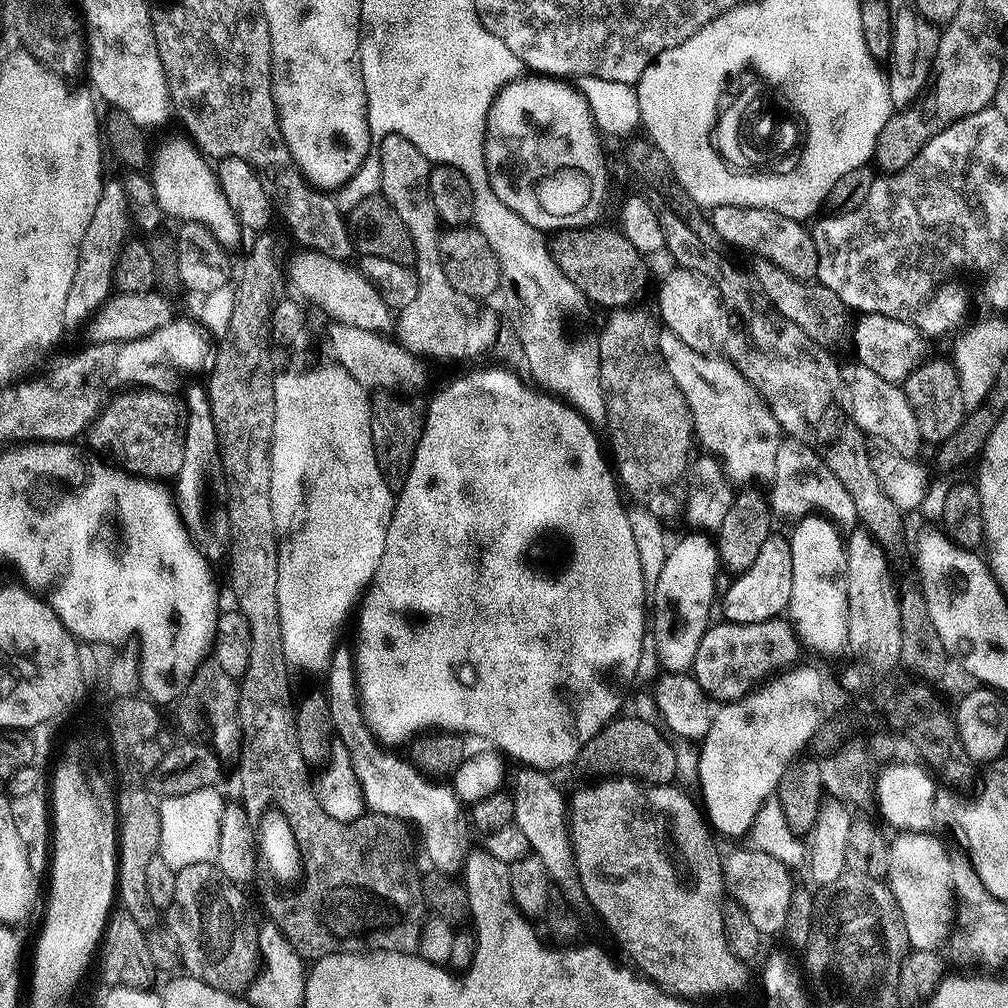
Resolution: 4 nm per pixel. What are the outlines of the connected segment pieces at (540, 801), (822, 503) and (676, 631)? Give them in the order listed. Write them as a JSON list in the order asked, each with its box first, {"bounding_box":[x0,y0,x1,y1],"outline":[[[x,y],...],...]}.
[{"bounding_box":[510,766,578,888],"outline":[[[527,766],[519,769],[521,772],[516,776],[516,789],[511,789],[510,795],[514,802],[515,827],[520,828],[526,838],[531,851],[545,864],[545,868],[551,876],[551,883],[564,888],[576,888],[578,877],[576,875],[576,856],[572,853],[572,838],[568,827],[568,809],[570,807],[566,796],[560,793],[560,788],[552,780],[544,780],[545,773],[538,768]]]},{"bounding_box":[770,438,858,530],"outline":[[[795,438],[781,439],[778,446],[778,462],[770,481],[770,507],[773,517],[789,522],[803,520],[805,516],[823,514],[841,530],[857,527],[858,517],[854,498],[846,491],[846,486],[830,470],[827,459],[812,449],[811,443]]]},{"bounding_box":[650,530,718,673],"outline":[[[700,530],[689,531],[689,536],[684,536],[680,541],[671,545],[668,557],[665,560],[665,566],[662,568],[662,574],[659,574],[658,580],[650,592],[650,636],[651,639],[656,641],[656,652],[660,656],[660,667],[665,673],[669,672],[688,672],[692,667],[694,658],[698,654],[698,642],[702,642],[702,634],[706,634],[706,630],[710,627],[710,621],[713,619],[712,616],[712,599],[717,599],[718,588],[716,592],[716,568],[718,572],[718,560],[717,560],[717,545],[714,543],[711,535],[705,534]]]}]

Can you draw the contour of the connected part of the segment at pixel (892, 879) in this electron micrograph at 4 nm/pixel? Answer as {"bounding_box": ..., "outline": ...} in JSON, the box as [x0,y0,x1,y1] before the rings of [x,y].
{"bounding_box":[886,831,958,952],"outline":[[[931,831],[900,832],[897,840],[893,839],[890,844],[890,866],[886,877],[887,886],[898,902],[898,910],[902,914],[902,922],[906,926],[908,943],[918,952],[934,952],[943,949],[943,944],[949,943],[958,907],[956,887],[954,886],[957,865],[952,864],[943,844],[932,835]]]}

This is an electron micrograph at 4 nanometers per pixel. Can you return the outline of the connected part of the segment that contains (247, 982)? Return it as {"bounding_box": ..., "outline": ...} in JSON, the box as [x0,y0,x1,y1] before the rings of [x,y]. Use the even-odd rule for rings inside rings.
{"bounding_box":[166,862,261,994],"outline":[[[194,862],[194,866],[179,869],[174,882],[174,902],[166,910],[166,927],[178,938],[178,950],[183,971],[195,980],[206,982],[206,986],[214,986],[214,990],[222,990],[233,994],[247,993],[258,973],[261,958],[258,946],[258,920],[252,917],[248,909],[248,900],[244,897],[245,889],[235,884],[215,863]]]}

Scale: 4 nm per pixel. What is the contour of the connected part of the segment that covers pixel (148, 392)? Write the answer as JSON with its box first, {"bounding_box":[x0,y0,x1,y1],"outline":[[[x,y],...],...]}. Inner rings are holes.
{"bounding_box":[86,386,184,477],"outline":[[[136,386],[117,392],[96,416],[86,433],[86,441],[93,448],[93,453],[104,451],[105,457],[113,456],[108,458],[137,477],[175,477],[184,461],[182,408],[176,405],[174,397],[154,389],[152,386]]]}

